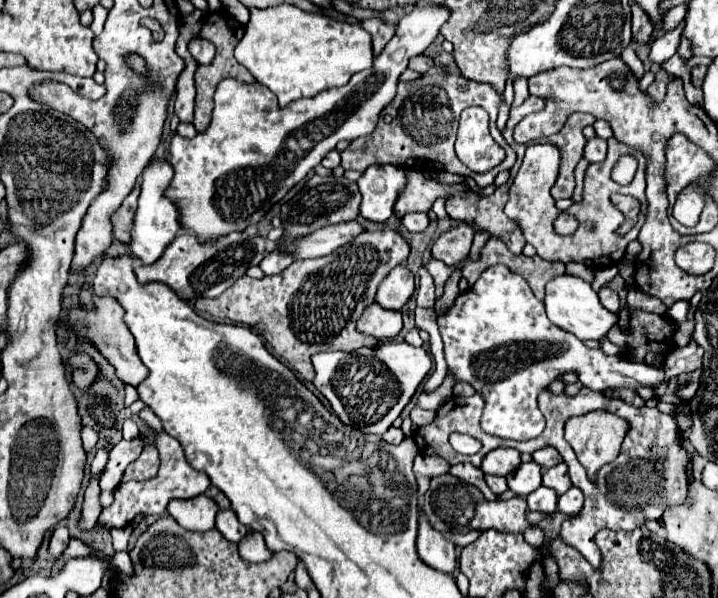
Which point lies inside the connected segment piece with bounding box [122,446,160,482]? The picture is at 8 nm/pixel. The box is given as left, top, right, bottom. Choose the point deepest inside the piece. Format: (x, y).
(146, 466)

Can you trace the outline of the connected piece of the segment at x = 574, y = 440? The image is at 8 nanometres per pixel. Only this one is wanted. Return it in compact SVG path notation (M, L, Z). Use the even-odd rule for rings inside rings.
M595 410L584 414L584 416L574 416L572 420L568 420L566 428L564 428L564 438L572 446L572 450L576 452L580 464L586 468L590 480L596 482L598 470L604 464L610 464L618 456L620 444L624 440L626 430L628 430L628 422L626 420L622 420L622 418L607 410Z

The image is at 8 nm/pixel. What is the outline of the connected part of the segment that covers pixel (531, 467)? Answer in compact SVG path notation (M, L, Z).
M534 460L520 464L512 474L506 476L506 482L512 492L528 496L532 490L536 490L542 484L542 468Z

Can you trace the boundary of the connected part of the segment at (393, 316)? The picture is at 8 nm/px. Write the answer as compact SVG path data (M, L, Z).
M372 302L358 318L358 330L376 338L394 338L402 330L402 314L398 310L384 310Z

